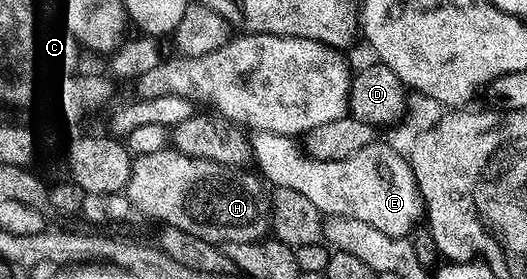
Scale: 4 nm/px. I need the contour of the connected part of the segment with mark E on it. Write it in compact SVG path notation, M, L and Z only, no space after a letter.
M258 130L250 139L255 169L265 183L306 196L325 216L363 220L378 232L386 232L386 236L408 238L416 220L425 213L411 161L383 146L383 141L377 140L349 158L324 160L312 157L291 134Z

